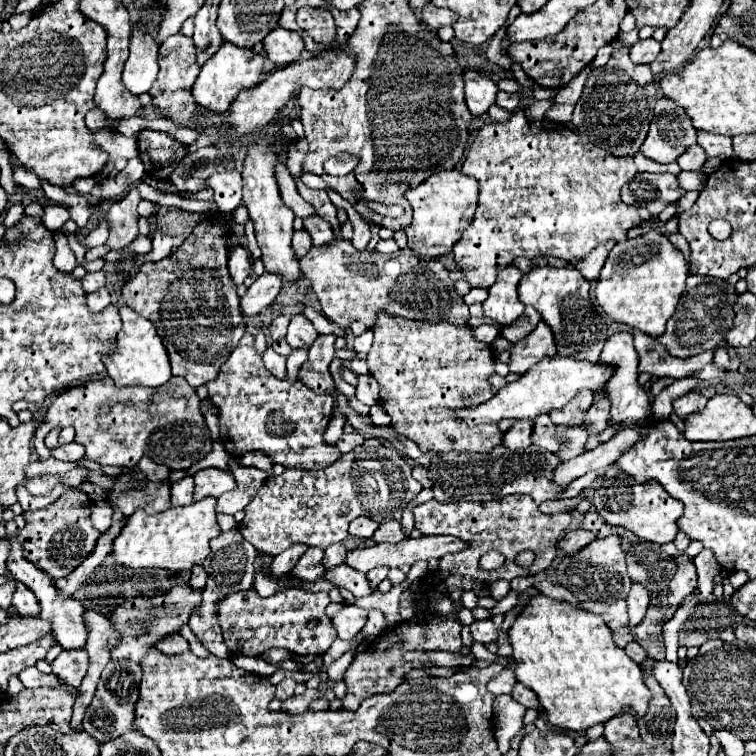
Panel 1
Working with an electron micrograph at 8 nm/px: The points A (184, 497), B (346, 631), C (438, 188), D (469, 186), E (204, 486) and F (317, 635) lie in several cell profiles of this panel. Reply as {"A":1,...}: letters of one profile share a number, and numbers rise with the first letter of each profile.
{"A":1,"B":2,"C":3,"D":3,"E":4,"F":5}

